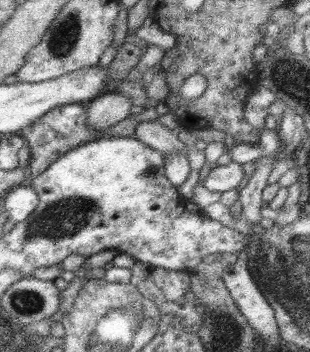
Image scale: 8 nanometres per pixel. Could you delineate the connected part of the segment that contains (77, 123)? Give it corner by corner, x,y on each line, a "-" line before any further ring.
68,103
54,107
40,117
33,125
28,125
23,129
22,136
29,147
30,159
27,162
29,177
37,177
39,173
47,168
55,159
58,159
67,150
97,139
98,137
107,138
107,132
90,128
86,122
86,108
84,104

